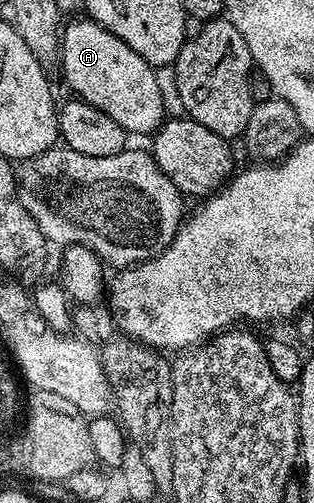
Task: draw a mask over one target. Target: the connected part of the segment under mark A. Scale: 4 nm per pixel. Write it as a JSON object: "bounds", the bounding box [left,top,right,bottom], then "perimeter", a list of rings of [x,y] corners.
{"bounds":[57,16,165,136],"perimeter":[[[80,16],[76,22],[69,23],[68,21],[62,27],[57,62],[59,66],[63,65],[63,78],[67,81],[68,88],[76,90],[79,93],[76,95],[93,108],[101,108],[101,112],[113,116],[113,120],[117,120],[117,124],[121,124],[121,128],[126,130],[128,135],[147,134],[147,136],[151,136],[163,125],[165,111],[161,88],[157,84],[155,75],[156,67],[141,60],[141,56],[137,56],[137,52],[133,52],[133,48],[129,48],[129,44],[125,44],[125,40],[117,40],[117,36],[113,36],[113,32],[101,28],[101,24],[92,22],[86,16]]]}

